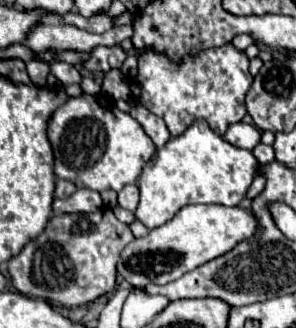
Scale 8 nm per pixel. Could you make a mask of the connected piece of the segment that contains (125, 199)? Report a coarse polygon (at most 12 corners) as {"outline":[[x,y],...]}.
{"outline":[[137,185],[119,191],[119,207],[135,211],[139,205]]}

